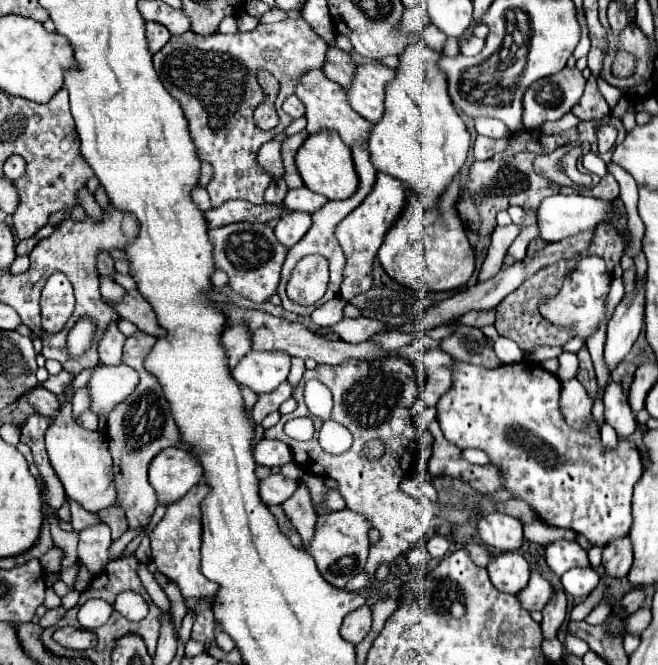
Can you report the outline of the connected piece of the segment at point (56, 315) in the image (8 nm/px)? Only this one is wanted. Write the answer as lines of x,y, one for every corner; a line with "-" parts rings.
56,271
48,277
40,297
40,309
42,309
42,329
40,333
32,333
32,337
54,335
64,329
66,321
74,311
72,285
66,279
66,275

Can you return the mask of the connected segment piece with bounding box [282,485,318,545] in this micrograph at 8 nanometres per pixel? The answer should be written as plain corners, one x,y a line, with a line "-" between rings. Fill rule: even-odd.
298,487
298,491
282,505
286,515
290,517
292,525
298,529
304,545
310,543
310,539
314,537
314,523
318,519
312,501
308,501
308,487

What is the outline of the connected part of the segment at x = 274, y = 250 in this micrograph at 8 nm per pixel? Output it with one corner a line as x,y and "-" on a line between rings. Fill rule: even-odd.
230,223
226,227
210,229
208,235
210,235
210,243
214,243
214,263
218,269
222,269
228,275
230,287
238,295
256,303
264,303
268,301
270,295
276,293
280,281
280,269
288,249
278,243
270,225

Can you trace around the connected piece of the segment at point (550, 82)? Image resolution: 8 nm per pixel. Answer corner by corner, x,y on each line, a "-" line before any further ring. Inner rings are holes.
566,67
556,75
532,83
522,97
524,127
538,129
544,121
556,121
572,111
584,93
584,85
586,79
576,67

